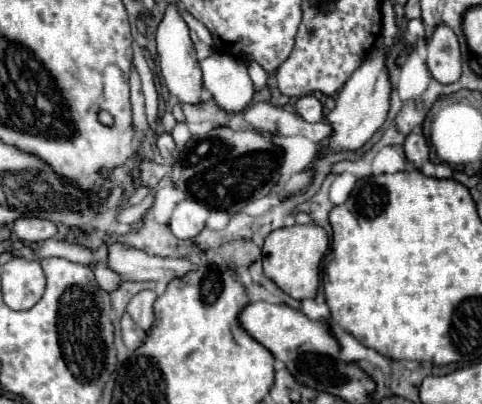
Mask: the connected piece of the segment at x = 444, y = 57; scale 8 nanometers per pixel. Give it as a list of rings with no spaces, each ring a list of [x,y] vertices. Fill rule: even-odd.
[[[439,23],[431,41],[427,43],[427,67],[439,83],[447,85],[461,77],[459,41],[451,27]]]

